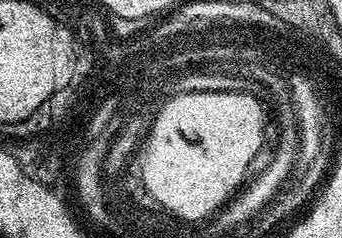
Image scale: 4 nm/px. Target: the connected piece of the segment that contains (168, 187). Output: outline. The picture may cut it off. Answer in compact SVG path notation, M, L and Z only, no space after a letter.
M212 92L187 93L181 94L172 100L165 102L165 111L157 118L155 134L151 139L151 149L147 152L145 163L147 164L147 173L149 174L149 187L155 191L160 200L163 200L168 207L175 208L175 212L182 211L183 216L201 216L206 209L222 209L222 204L230 198L235 192L235 187L242 183L243 168L247 166L247 160L250 160L251 152L259 145L259 110L255 108L254 101L246 100L240 96L214 96Z

